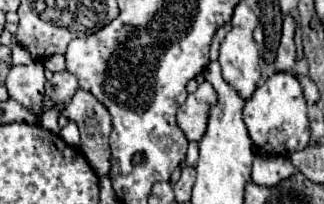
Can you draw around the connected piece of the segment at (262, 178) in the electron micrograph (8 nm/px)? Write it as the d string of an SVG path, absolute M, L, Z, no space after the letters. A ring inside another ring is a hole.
M256 155L252 167L252 181L258 185L278 185L282 179L288 179L294 173L290 157L280 155Z

